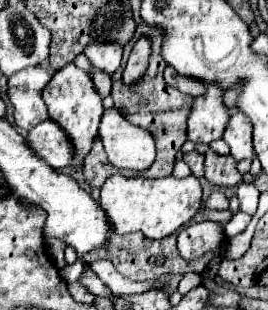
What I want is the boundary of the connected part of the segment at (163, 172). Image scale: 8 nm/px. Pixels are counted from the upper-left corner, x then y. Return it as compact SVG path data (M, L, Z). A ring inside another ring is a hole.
M145 23L137 26L133 40L129 44L125 44L125 48L123 48L123 62L129 58L135 40L138 40L138 38L144 35L148 35L152 40L149 68L145 70L145 74L143 74L141 82L137 82L137 86L125 86L121 82L123 70L119 68L113 74L113 90L111 90L111 96L115 100L115 108L125 116L125 120L131 122L131 124L135 124L135 126L141 126L141 128L149 130L151 136L155 138L155 144L157 144L157 160L153 162L153 166L149 170L145 170L145 172L133 172L133 174L145 176L145 178L163 178L163 176L169 176L173 172L175 156L177 156L177 152L181 150L181 146L187 140L187 116L191 114L191 108L193 108L193 98L191 96L179 92L177 88L169 86L163 80L165 60L161 58L161 44L163 40L161 34L163 34L163 31L160 28L150 27Z

